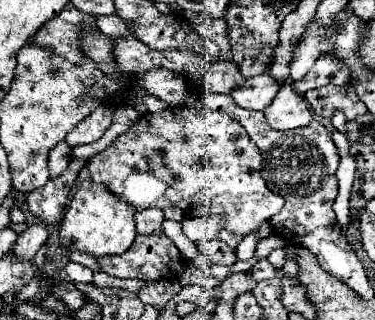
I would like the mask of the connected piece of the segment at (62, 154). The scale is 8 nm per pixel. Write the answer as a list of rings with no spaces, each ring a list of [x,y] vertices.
[[[61,142],[59,146],[55,146],[51,150],[51,154],[49,154],[49,176],[57,178],[61,174],[61,170],[67,168],[69,158],[71,158],[71,148],[65,142]]]

